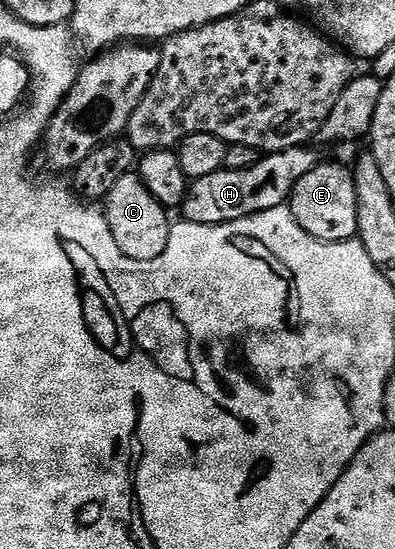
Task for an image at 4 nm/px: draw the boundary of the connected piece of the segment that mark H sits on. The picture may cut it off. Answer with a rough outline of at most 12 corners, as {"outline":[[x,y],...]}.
{"outline":[[306,144],[192,179],[184,221],[218,226],[279,208],[316,166]]}

